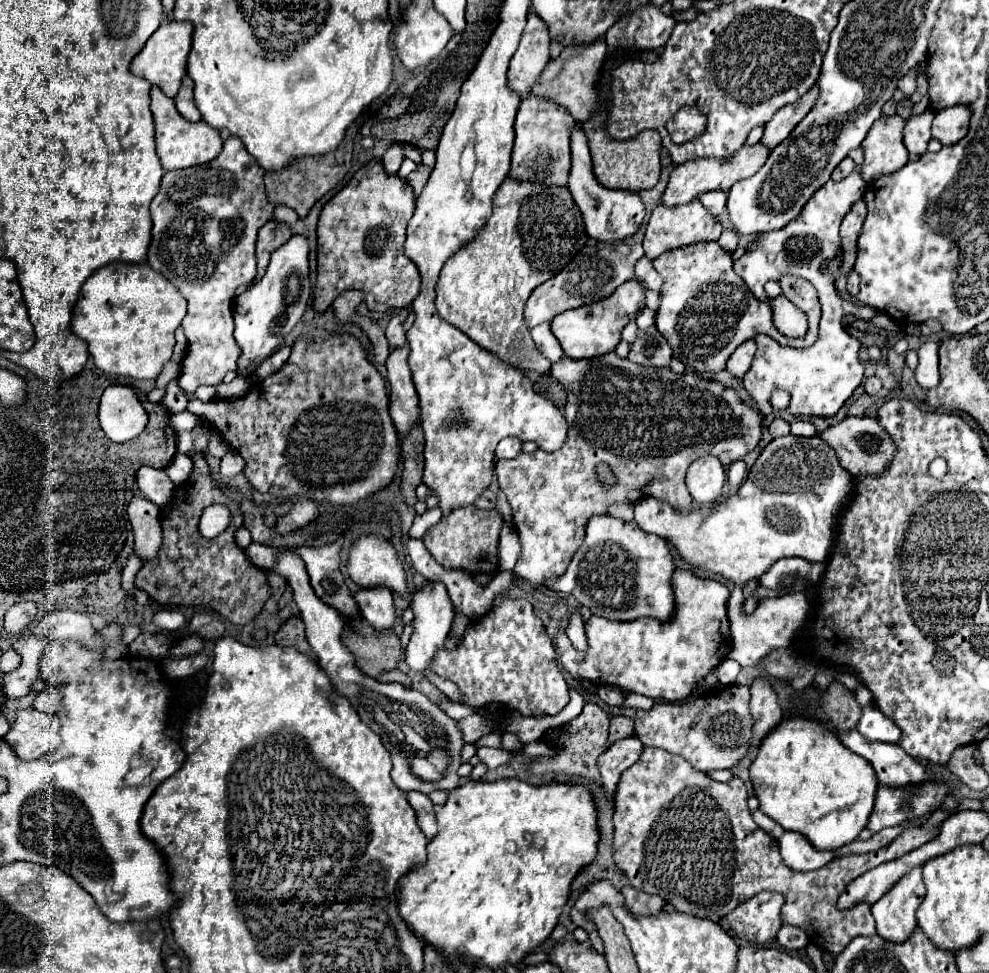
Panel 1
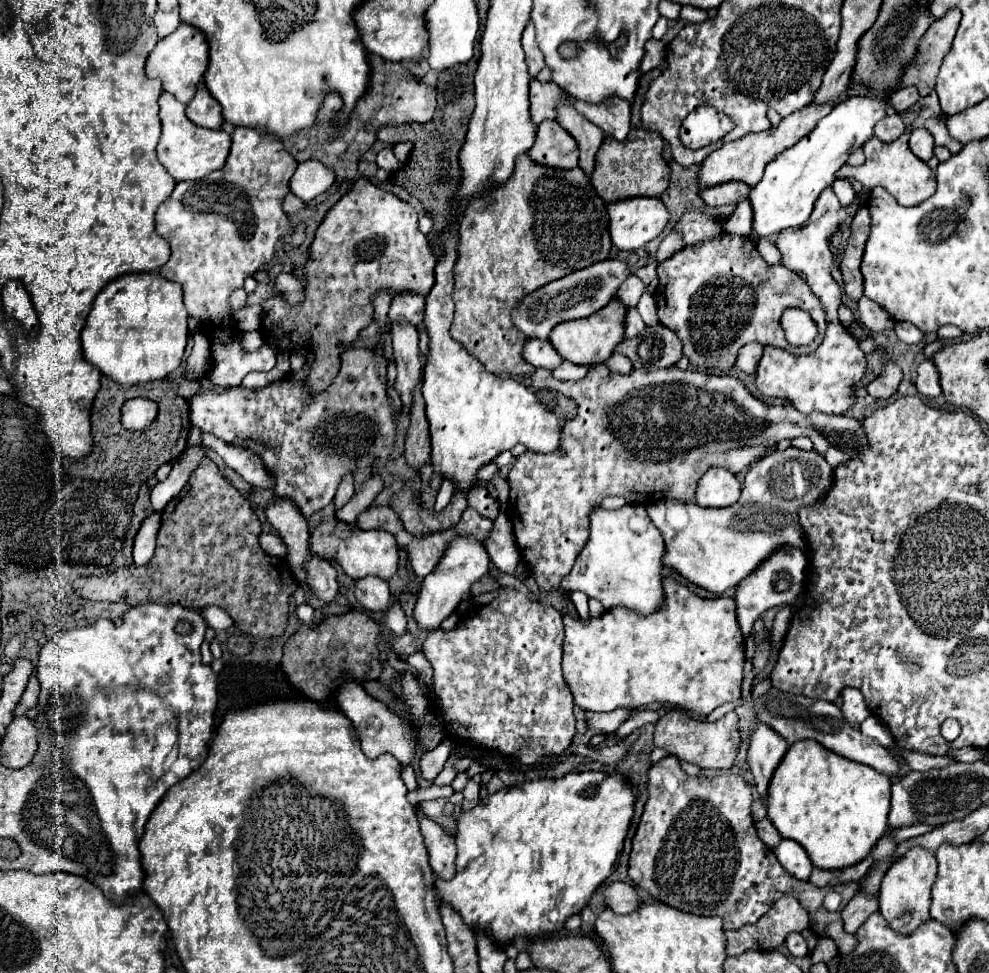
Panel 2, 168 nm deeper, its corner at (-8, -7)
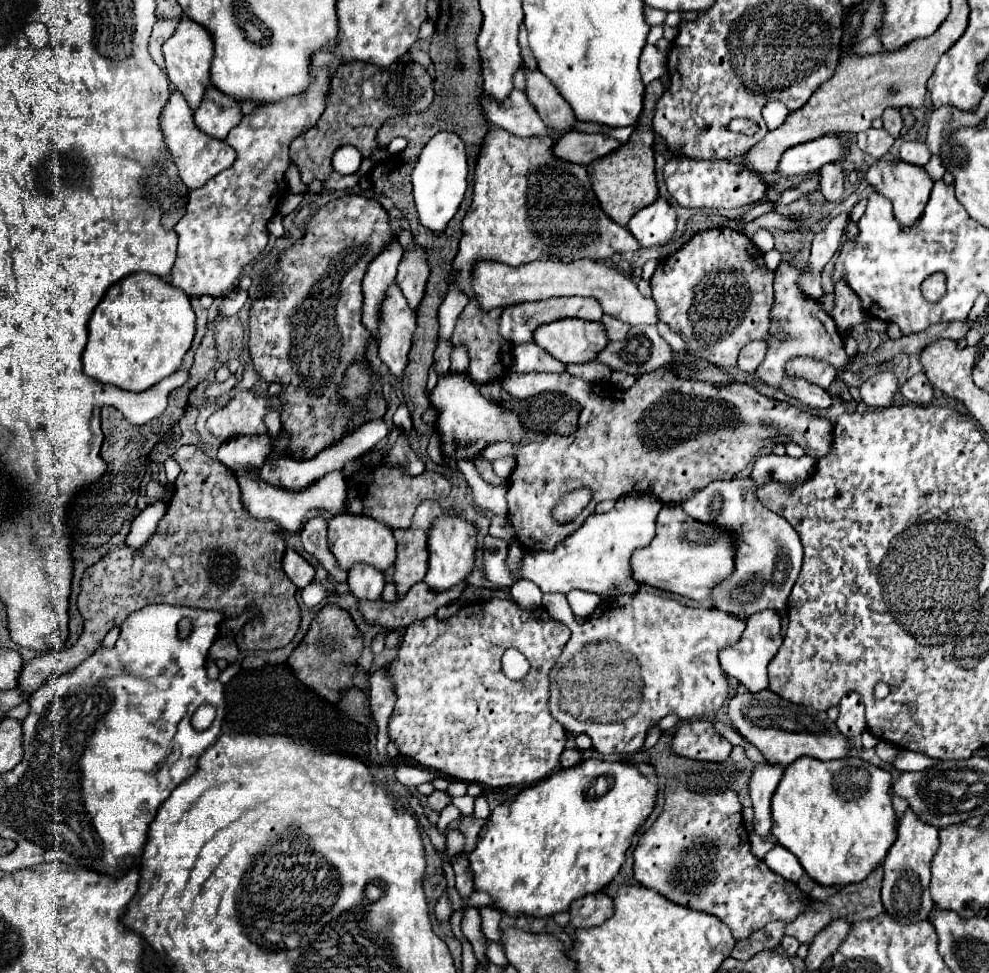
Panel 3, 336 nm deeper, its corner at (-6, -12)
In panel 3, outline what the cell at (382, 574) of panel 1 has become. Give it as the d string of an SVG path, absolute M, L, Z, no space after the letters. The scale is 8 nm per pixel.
M343 513L343 515L333 517L333 521L329 521L329 547L345 571L351 569L359 561L369 563L369 565L377 567L379 571L385 571L395 561L393 529L387 527L385 523L379 523L373 517L365 517L365 515Z

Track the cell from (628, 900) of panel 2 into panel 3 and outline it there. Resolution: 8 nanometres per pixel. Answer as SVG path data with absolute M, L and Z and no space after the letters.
M605 893L585 895L569 907L573 927L595 927L613 915L613 899Z

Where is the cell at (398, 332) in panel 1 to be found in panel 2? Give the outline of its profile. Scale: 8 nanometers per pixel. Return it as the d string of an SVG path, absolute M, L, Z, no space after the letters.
M403 294L403 296L397 296L397 298L391 302L389 320L391 320L391 322L405 320L405 322L409 322L409 324L421 326L421 322L423 322L423 312L425 312L425 298L423 298L423 296Z

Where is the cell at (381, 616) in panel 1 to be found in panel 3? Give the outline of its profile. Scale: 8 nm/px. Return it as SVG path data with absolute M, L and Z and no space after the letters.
M357 563L353 565L353 569L349 569L349 589L357 599L381 599L383 585L383 573L377 573L377 569L373 569L371 565Z

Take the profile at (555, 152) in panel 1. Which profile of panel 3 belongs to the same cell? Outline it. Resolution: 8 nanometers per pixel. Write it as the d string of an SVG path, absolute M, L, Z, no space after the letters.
M569 131L555 143L553 153L557 153L557 157L565 157L565 161L589 165L591 161L613 153L619 145L621 141L611 135Z

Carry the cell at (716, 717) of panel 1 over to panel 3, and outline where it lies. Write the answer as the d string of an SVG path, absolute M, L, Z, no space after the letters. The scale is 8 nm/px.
M709 719L683 723L673 735L673 751L677 755L699 761L725 761L731 753L731 743L721 737Z

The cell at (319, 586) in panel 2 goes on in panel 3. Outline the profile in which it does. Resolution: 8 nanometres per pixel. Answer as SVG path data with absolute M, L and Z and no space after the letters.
M287 549L285 551L285 557L283 557L283 571L287 573L287 577L299 587L307 587L313 577L315 577L315 569L293 549Z

